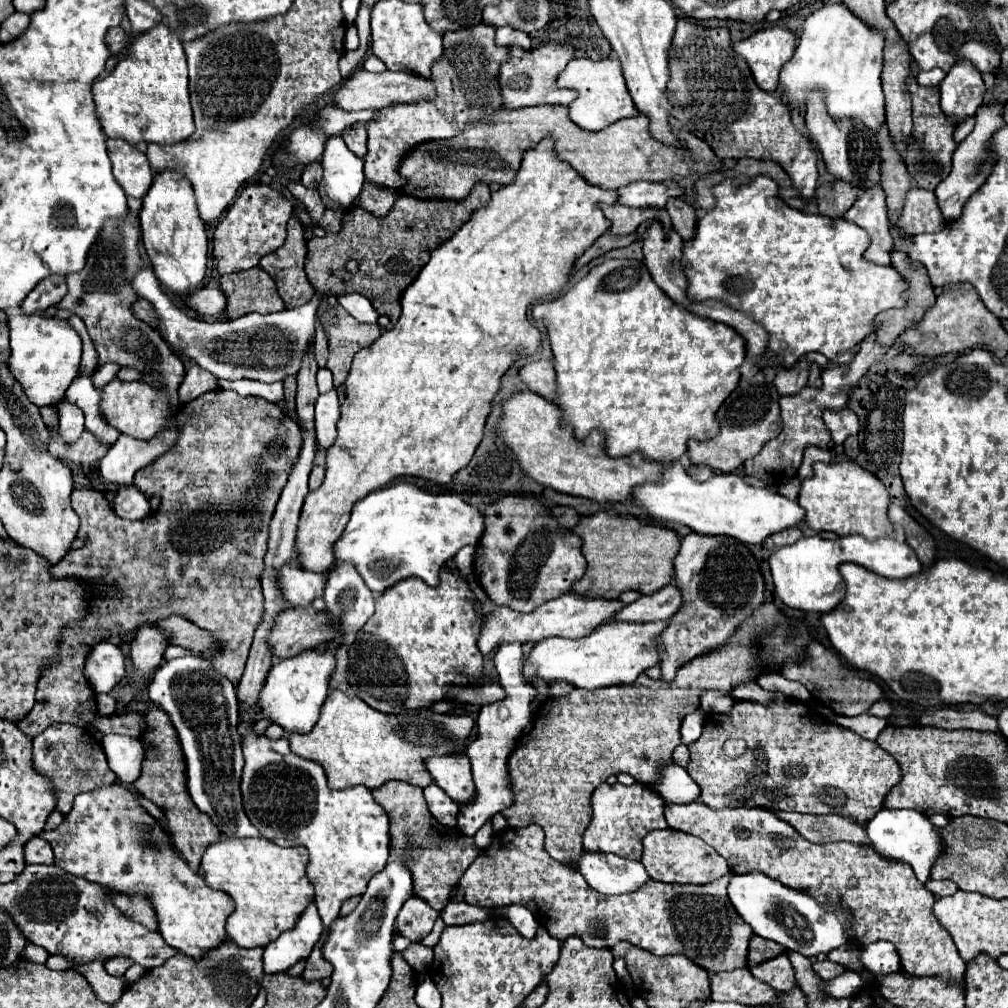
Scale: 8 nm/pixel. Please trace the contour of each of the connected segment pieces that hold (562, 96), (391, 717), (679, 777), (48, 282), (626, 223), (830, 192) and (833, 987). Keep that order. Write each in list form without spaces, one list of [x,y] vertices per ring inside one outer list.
[[[548,42],[530,52],[518,50],[518,46],[514,46],[510,48],[508,56],[510,58],[500,64],[500,74],[498,74],[500,96],[502,96],[504,108],[514,110],[514,108],[536,106],[536,104],[564,104],[566,106],[576,98],[574,90],[562,90],[554,84],[554,78],[566,68],[568,60],[572,60],[570,44]]]
[[[334,688],[322,704],[320,718],[308,734],[288,732],[290,750],[302,758],[320,764],[328,776],[328,786],[338,790],[362,784],[370,790],[388,780],[406,780],[414,786],[428,786],[430,774],[422,762],[430,754],[450,754],[466,750],[464,738],[472,734],[470,716],[448,716],[430,710],[408,710],[402,714],[384,714],[370,708],[358,696],[348,696]]]
[[[670,764],[660,770],[660,780],[654,784],[654,790],[666,800],[674,804],[686,804],[700,796],[698,784],[688,776],[684,768],[678,764]]]
[[[52,274],[44,278],[22,302],[22,312],[24,314],[42,314],[48,306],[58,304],[66,296],[66,278]]]
[[[602,204],[602,212],[612,222],[608,232],[616,234],[616,236],[634,234],[640,224],[654,220],[654,218],[662,218],[664,222],[668,222],[666,210],[656,212],[654,208],[626,208],[626,206],[620,206],[620,204],[612,204],[612,206]]]
[[[836,180],[832,186],[820,186],[816,190],[818,210],[828,218],[842,218],[842,214],[856,202],[856,198],[858,188],[842,180]]]
[[[846,970],[844,974],[836,976],[830,982],[824,982],[824,990],[834,998],[848,998],[856,996],[856,992],[862,988],[862,976],[858,972]]]

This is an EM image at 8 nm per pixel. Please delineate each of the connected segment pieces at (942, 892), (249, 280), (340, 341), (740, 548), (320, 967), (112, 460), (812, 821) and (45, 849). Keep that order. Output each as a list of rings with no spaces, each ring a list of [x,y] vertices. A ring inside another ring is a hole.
[[[932,878],[926,882],[926,888],[934,896],[952,896],[958,890],[958,886],[952,880],[932,880]]]
[[[258,266],[246,272],[224,274],[220,278],[220,288],[228,298],[226,314],[230,320],[250,312],[270,314],[284,308],[274,280]]]
[[[328,300],[318,302],[318,320],[326,332],[330,350],[326,368],[334,374],[334,386],[340,386],[346,380],[354,354],[380,338],[380,326],[362,324],[340,304],[332,306]],[[330,316],[334,316],[332,322]]]
[[[688,534],[682,538],[680,550],[674,558],[674,586],[682,594],[682,610],[678,610],[668,626],[658,634],[658,650],[660,650],[660,668],[662,668],[662,678],[672,680],[676,670],[694,660],[696,656],[710,654],[712,650],[722,648],[730,636],[738,630],[738,626],[752,616],[752,612],[764,604],[764,578],[758,572],[756,560],[752,552],[748,550],[746,544],[734,542],[734,538],[702,538],[700,534]]]
[[[314,946],[312,950],[312,956],[306,960],[306,968],[304,968],[304,978],[310,982],[310,980],[322,980],[322,978],[328,978],[330,974],[334,972],[332,964],[328,960],[324,960],[322,952]]]
[[[168,430],[152,438],[150,442],[134,440],[126,434],[120,434],[118,442],[102,458],[100,464],[102,478],[118,486],[132,486],[132,478],[136,470],[140,470],[142,466],[150,464],[154,458],[164,454],[174,442],[176,442],[174,430]]]
[[[776,810],[774,814],[784,822],[788,822],[794,830],[798,830],[800,836],[804,836],[814,844],[828,844],[828,842],[864,844],[866,842],[864,826],[858,826],[850,818],[842,818],[836,814],[812,816],[812,814],[782,812],[782,810]]]
[[[32,838],[24,846],[26,864],[54,864],[54,854],[50,844],[44,838]]]

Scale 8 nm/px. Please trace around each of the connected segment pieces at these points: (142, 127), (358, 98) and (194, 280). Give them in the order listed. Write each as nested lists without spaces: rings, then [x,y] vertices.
[[[156,24],[152,30],[134,38],[116,68],[92,84],[92,96],[108,138],[122,138],[132,146],[138,142],[164,146],[178,144],[194,132],[184,48],[164,24]]]
[[[356,70],[346,80],[346,84],[342,84],[334,94],[334,102],[342,110],[382,110],[392,104],[414,104],[420,100],[434,100],[434,98],[436,94],[434,94],[432,80],[410,76],[406,72],[390,72],[390,70],[380,72],[380,74]]]
[[[162,172],[154,176],[148,194],[142,198],[140,228],[146,254],[160,284],[174,294],[196,290],[206,276],[208,238],[204,222],[198,218],[194,190],[190,190],[190,182],[186,182],[182,172]]]

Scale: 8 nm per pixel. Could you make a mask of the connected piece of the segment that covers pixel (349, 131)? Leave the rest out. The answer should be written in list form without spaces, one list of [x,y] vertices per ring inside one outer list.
[[[350,126],[342,132],[342,138],[348,146],[350,152],[354,152],[358,158],[364,158],[366,156],[366,128],[364,126]]]

